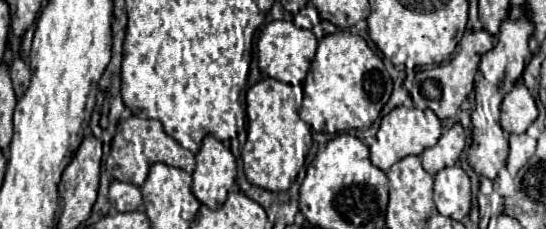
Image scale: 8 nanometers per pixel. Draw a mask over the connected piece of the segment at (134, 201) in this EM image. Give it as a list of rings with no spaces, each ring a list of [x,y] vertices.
[[[114,180],[110,184],[110,194],[108,194],[110,204],[118,210],[118,212],[136,212],[142,208],[142,194],[140,188],[134,184],[126,184],[126,182],[118,182]]]

